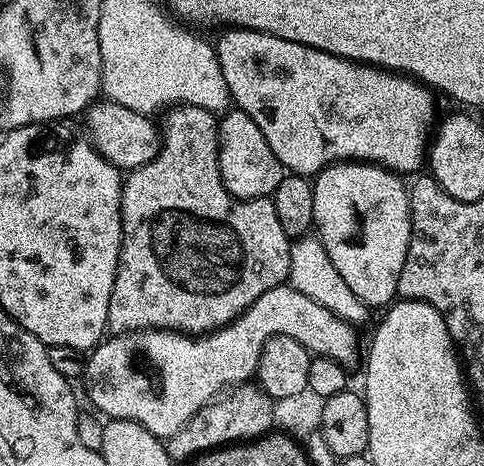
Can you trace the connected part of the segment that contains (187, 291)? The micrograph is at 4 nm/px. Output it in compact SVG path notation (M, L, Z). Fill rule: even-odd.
M174 106L163 118L160 152L150 164L123 179L120 219L124 239L108 313L112 334L129 334L132 330L207 334L233 322L262 292L288 282L292 242L282 232L271 197L236 198L222 184L217 115L206 108Z

